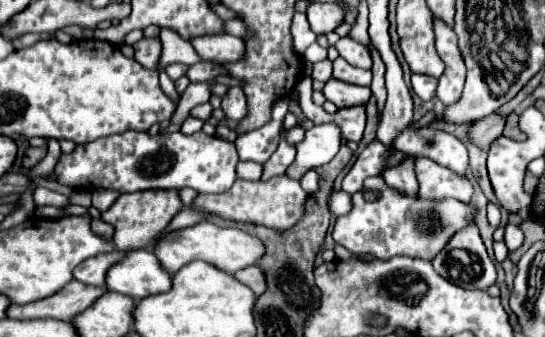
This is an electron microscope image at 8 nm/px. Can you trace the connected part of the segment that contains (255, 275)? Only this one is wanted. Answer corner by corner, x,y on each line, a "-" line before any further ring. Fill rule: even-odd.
247,266
243,270
239,270
237,274
233,274
235,280
239,280
241,284
247,284
255,294
265,292
265,278
263,272
257,266

